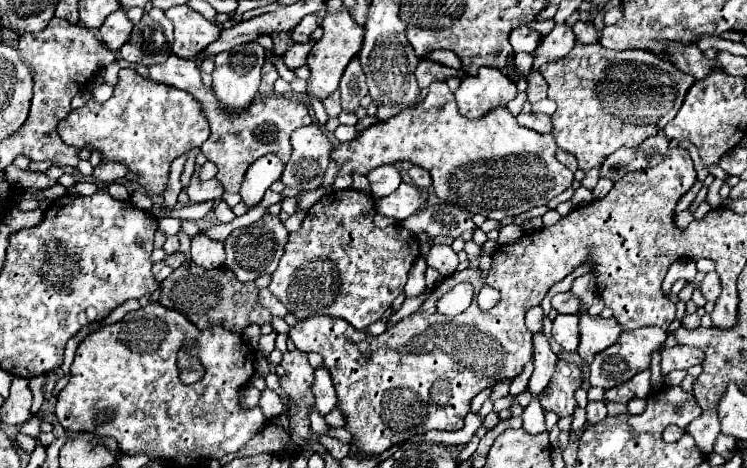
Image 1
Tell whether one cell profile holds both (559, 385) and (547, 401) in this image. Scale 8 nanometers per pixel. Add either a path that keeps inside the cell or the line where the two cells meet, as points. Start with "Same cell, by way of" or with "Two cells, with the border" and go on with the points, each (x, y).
Same cell, by way of (555, 395)

